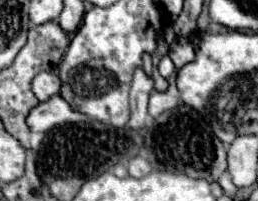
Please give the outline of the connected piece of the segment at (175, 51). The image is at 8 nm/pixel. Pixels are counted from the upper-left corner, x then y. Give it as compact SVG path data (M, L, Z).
M177 37L177 39L171 43L169 57L173 59L173 63L175 63L175 69L181 69L185 63L193 61L193 57L195 57L195 51L193 51L193 45L191 45L191 41L189 41L189 39L185 39L185 37Z

